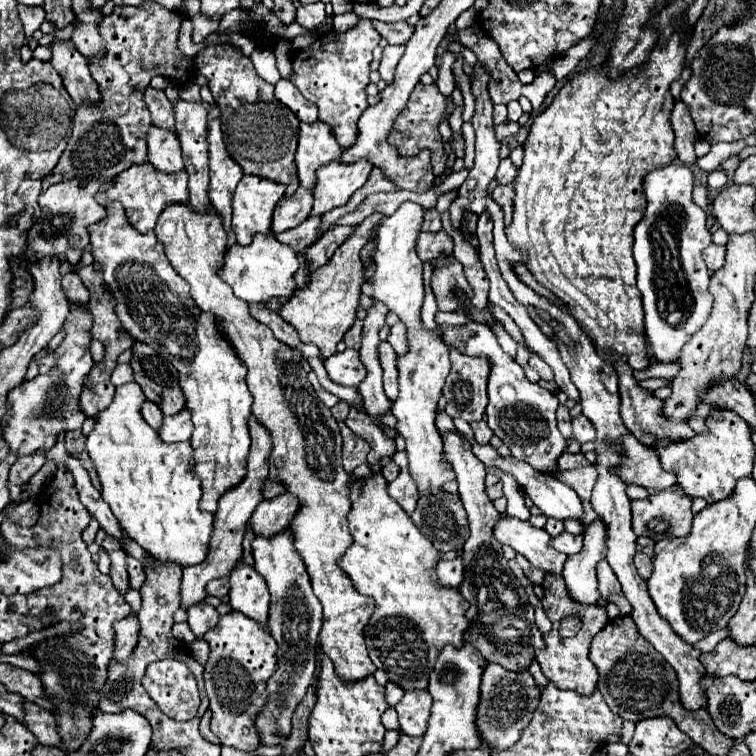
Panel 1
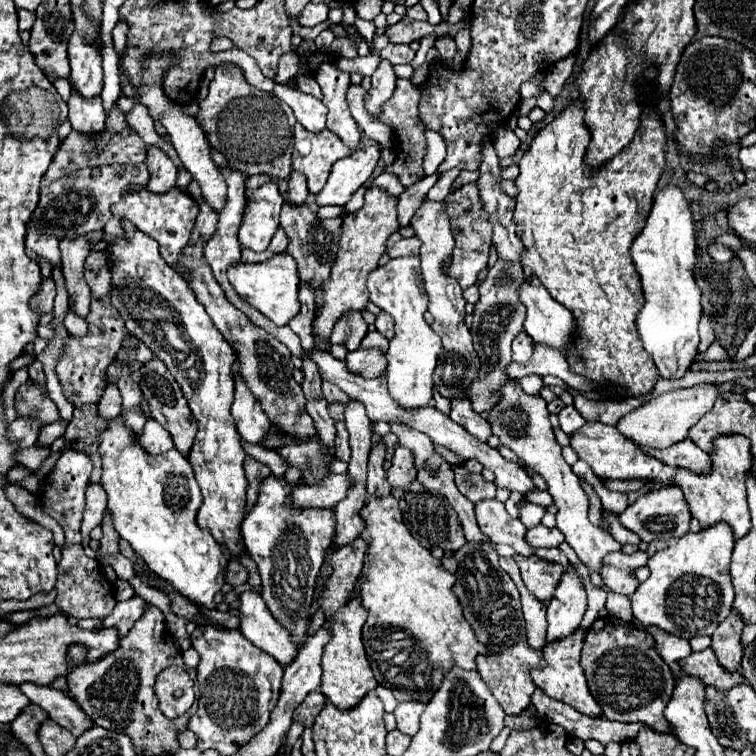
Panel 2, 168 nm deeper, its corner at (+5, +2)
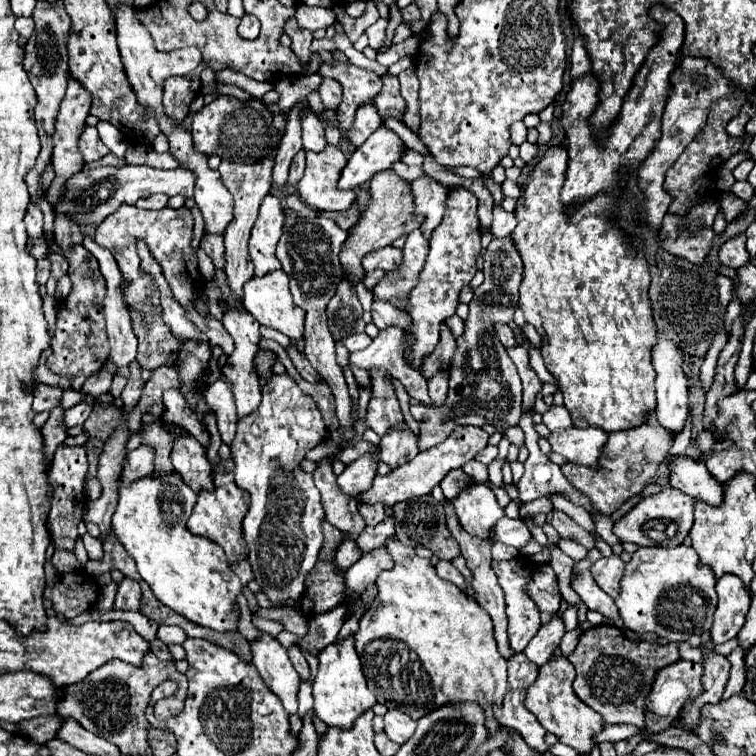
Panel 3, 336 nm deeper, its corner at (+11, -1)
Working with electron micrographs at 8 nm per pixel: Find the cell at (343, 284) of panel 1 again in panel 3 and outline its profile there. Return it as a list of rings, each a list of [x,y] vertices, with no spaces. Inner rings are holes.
[[[381,171],[371,179],[369,189],[371,189],[371,203],[361,215],[361,219],[357,221],[357,225],[353,227],[353,231],[349,233],[341,249],[341,265],[345,267],[345,277],[351,279],[353,285],[359,283],[365,275],[361,269],[361,261],[367,253],[387,247],[397,237],[407,235],[413,229],[421,227],[421,219],[413,215],[413,195],[411,195],[411,185],[407,181],[399,179],[393,171]]]

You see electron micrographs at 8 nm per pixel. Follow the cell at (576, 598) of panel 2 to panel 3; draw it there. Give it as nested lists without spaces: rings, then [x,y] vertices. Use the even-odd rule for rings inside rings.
[[[553,617],[547,625],[543,625],[539,629],[539,633],[525,647],[525,651],[523,651],[525,657],[529,661],[533,661],[537,667],[545,665],[553,657],[553,651],[559,647],[559,641],[561,641],[563,635],[565,635],[563,619],[561,617]]]

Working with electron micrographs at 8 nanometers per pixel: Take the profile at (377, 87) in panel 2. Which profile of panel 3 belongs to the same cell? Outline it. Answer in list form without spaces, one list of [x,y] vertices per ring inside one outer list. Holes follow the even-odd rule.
[[[363,105],[359,111],[357,111],[357,117],[355,117],[355,123],[351,125],[351,129],[345,133],[345,139],[359,147],[361,143],[365,143],[365,139],[377,131],[381,127],[381,117],[377,115],[377,109],[373,109],[373,105]]]

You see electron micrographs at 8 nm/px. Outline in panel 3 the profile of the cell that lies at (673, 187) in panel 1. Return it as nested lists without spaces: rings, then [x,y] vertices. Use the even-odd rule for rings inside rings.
[[[657,333],[657,343],[653,347],[653,367],[657,371],[657,421],[665,427],[665,431],[679,434],[685,427],[687,421],[687,377],[683,371],[683,353],[681,349],[669,341],[667,337],[663,337],[661,333]]]

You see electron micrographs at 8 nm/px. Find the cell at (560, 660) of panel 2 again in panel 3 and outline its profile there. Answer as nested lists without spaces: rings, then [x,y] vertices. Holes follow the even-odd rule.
[[[553,657],[549,663],[539,667],[535,683],[527,689],[525,707],[529,707],[529,711],[533,711],[533,715],[547,729],[547,733],[553,733],[563,745],[569,745],[579,755],[589,755],[591,749],[595,747],[593,739],[597,731],[601,731],[603,727],[603,719],[571,691],[573,679],[575,679],[575,669],[567,661],[567,657],[557,657],[557,659]]]

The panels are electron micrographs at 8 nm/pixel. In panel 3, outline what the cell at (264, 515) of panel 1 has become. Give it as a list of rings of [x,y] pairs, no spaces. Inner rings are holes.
[[[367,453],[359,459],[355,459],[351,465],[345,467],[345,471],[337,477],[337,483],[343,493],[349,497],[357,497],[359,493],[367,491],[377,475],[377,459]]]

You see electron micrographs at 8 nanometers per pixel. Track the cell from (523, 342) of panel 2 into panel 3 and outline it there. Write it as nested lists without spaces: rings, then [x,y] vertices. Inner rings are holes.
[[[495,323],[495,331],[497,331],[497,337],[499,341],[505,345],[505,347],[515,347],[515,337],[511,333],[511,329],[503,323]]]

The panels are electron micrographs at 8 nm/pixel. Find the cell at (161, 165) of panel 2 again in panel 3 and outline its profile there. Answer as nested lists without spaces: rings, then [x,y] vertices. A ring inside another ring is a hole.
[[[149,195],[149,197],[143,197],[135,203],[135,207],[139,209],[151,209],[151,211],[157,211],[157,209],[163,209],[167,207],[167,201],[169,197],[167,195]]]

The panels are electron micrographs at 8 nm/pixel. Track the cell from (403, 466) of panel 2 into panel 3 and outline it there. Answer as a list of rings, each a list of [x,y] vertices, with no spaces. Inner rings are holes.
[[[409,425],[405,427],[391,427],[379,443],[379,451],[381,451],[381,461],[387,463],[391,469],[411,461],[419,451],[417,451],[417,437],[413,435],[413,431],[409,429]]]

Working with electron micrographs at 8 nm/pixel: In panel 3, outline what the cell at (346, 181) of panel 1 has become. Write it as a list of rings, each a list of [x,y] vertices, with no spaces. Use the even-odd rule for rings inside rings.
[[[379,127],[361,147],[355,149],[347,167],[341,171],[339,187],[355,189],[375,173],[391,169],[403,155],[405,143],[387,127]]]

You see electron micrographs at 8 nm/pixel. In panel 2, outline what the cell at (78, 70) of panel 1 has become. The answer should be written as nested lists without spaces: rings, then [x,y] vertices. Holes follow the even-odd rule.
[[[71,86],[69,96],[69,122],[73,130],[77,132],[99,132],[105,128],[105,108],[101,102],[101,96],[95,96],[87,100],[85,96],[79,96],[75,88]]]

